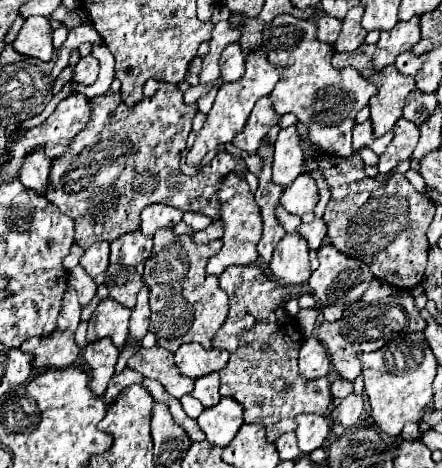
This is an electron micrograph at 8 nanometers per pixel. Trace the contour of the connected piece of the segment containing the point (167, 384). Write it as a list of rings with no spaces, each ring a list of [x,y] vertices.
[[[160,346],[140,348],[128,360],[128,368],[138,370],[146,378],[158,380],[166,388],[166,392],[174,398],[182,398],[194,388],[194,380],[188,376],[182,376],[178,366],[174,364],[174,354]]]

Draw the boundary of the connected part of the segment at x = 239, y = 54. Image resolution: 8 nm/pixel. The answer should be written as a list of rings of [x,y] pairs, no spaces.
[[[228,44],[220,56],[220,82],[232,82],[232,80],[240,80],[242,74],[246,72],[244,68],[244,60],[246,54],[240,50],[240,44]]]

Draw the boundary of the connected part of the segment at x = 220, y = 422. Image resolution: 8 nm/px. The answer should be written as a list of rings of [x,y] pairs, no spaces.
[[[224,396],[216,406],[206,408],[198,418],[200,428],[206,434],[206,440],[216,446],[228,446],[238,434],[242,420],[242,406],[230,396]]]

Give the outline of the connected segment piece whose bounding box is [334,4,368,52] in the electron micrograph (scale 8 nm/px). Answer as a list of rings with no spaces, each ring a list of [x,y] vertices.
[[[364,4],[360,6],[354,6],[352,10],[348,10],[346,18],[344,18],[344,26],[342,26],[342,32],[334,44],[334,50],[336,52],[354,52],[366,38],[366,30],[362,28],[360,20],[362,20],[362,14],[364,14]]]

